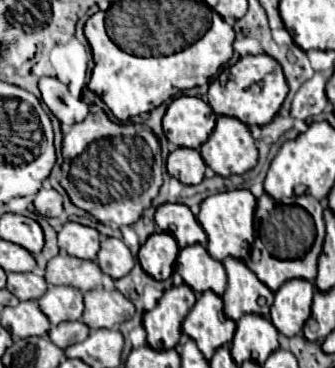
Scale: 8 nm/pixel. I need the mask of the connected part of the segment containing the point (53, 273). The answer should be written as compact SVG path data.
M61 252L49 260L45 280L49 284L67 284L87 292L101 286L101 276L103 272L95 260L81 260Z

